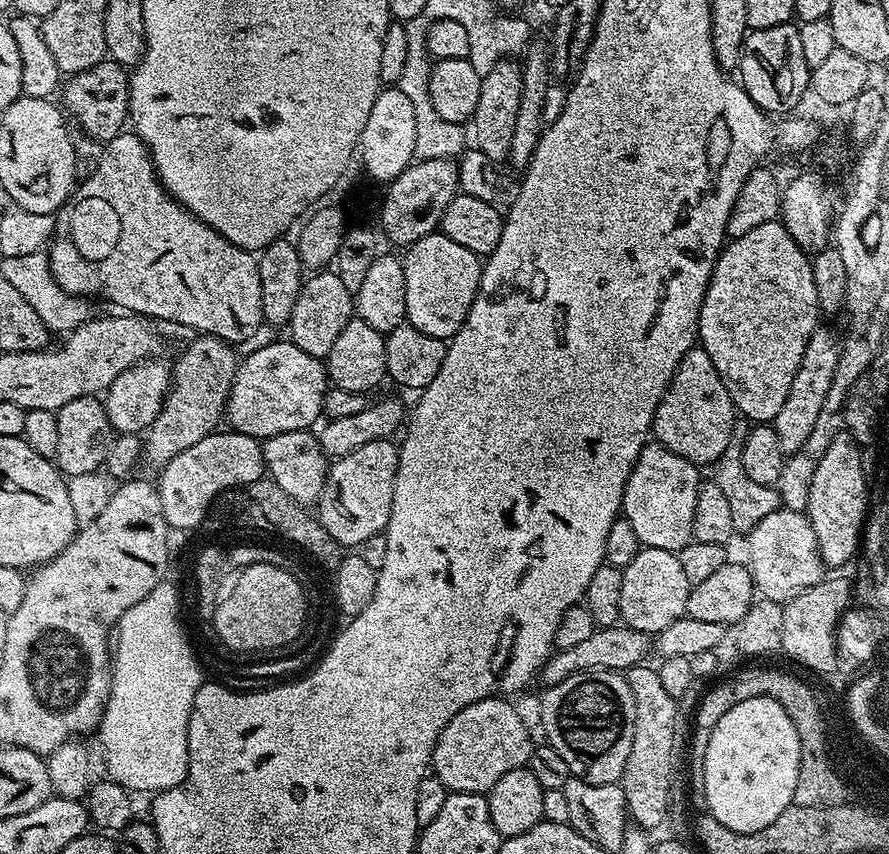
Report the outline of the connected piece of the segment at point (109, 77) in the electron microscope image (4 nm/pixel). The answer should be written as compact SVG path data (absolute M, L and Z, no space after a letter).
M111 58L98 62L90 70L67 77L62 88L62 108L69 117L76 119L75 127L85 132L89 140L107 142L125 131L128 115L128 78L126 68Z

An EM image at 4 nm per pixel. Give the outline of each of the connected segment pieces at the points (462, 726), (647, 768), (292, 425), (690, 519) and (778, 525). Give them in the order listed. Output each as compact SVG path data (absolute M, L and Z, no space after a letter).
M508 698L479 700L454 714L432 751L431 771L449 792L487 794L510 770L523 768L532 757L534 739L518 709Z
M633 667L626 672L630 694L634 694L634 742L630 758L626 758L622 787L631 823L653 830L667 818L672 804L672 763L676 760L676 723L681 705L663 688L659 671L648 667Z
M288 338L276 340L273 344L264 344L261 348L254 349L245 360L243 357L236 365L236 377L226 405L227 427L233 432L241 432L257 438L311 429L313 427L311 424L319 416L321 418L324 412L325 393L329 388L328 374L320 358L306 354Z
M649 442L638 454L638 462L634 462L634 470L630 470L630 478L624 487L624 502L622 505L623 519L634 526L634 534L638 534L638 542L645 548L657 548L658 550L670 550L679 553L687 545L691 544L694 537L692 527L696 521L696 506L702 477L701 469L692 464L686 458L674 454L659 442Z
M782 506L774 514L762 518L762 522L758 522L758 526L747 533L746 540L746 564L751 571L755 591L765 600L787 602L825 579L826 565L814 538L814 526L803 512L795 512Z

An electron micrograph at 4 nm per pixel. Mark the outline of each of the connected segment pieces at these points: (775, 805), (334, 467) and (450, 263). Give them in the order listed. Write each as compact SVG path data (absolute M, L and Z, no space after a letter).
M759 696L746 698L746 702L738 702L738 706L726 710L722 714L718 726L714 726L714 734L710 735L703 764L702 779L704 791L702 799L707 815L713 816L736 832L752 832L770 826L774 818L778 818L787 807L792 805L794 786L798 786L798 766L800 765L800 735L794 730L794 722L775 696Z
M391 439L366 442L350 454L331 461L328 477L314 505L320 525L341 546L358 546L366 538L381 535L388 527L390 510L394 502L394 486L400 465L397 445Z
M437 230L426 238L422 238L418 242L407 245L405 256L402 256L404 265L404 273L406 274L406 320L407 323L413 324L418 330L422 330L422 334L430 334L430 338L438 338L445 342L452 339L452 335L466 322L466 314L470 314L470 306L474 302L474 298L480 289L480 270L482 267L481 257L476 256L470 250L466 250L466 246L458 246L458 242L454 242L450 238L446 238L444 233Z

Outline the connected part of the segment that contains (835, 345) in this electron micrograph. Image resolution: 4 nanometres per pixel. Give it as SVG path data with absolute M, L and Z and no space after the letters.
M817 327L810 342L806 342L806 354L802 354L798 374L794 374L794 382L790 382L790 394L786 394L782 410L778 410L775 420L770 424L778 434L778 446L782 446L786 454L802 450L806 438L810 438L810 430L814 430L818 413L822 410L822 402L826 402L830 382L834 382L834 370L838 366L841 341L830 329L824 327Z

